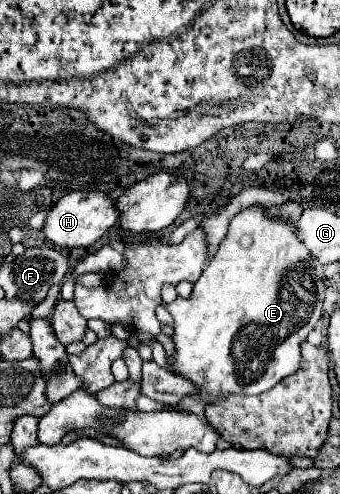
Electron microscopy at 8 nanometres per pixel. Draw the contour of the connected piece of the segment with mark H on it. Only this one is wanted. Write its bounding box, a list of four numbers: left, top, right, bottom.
[42,191,118,247]

